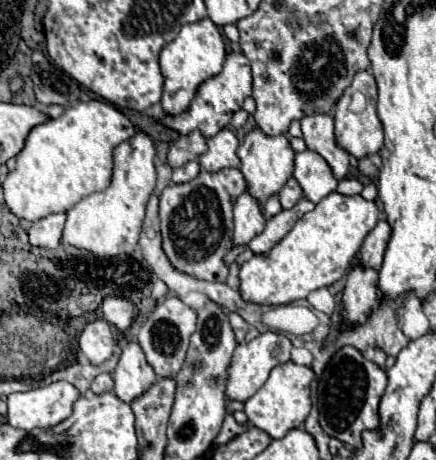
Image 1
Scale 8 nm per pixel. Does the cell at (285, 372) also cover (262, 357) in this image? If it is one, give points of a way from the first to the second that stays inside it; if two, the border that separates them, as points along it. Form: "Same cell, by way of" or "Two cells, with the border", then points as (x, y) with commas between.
Two cells, with the border (244, 402), (248, 401), (252, 395), (255, 395), (256, 391), (266, 383), (270, 376), (270, 371), (277, 364), (286, 363), (286, 361), (290, 360)

